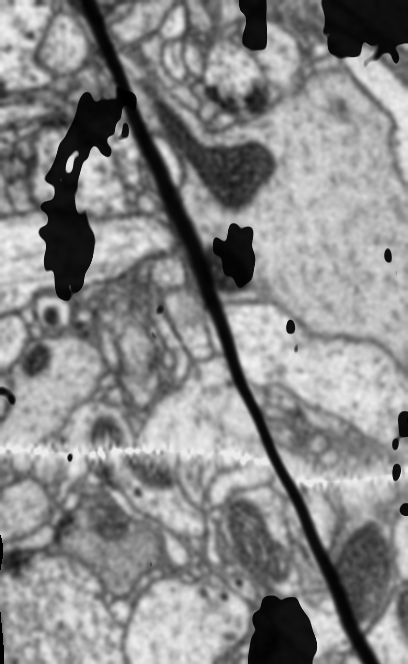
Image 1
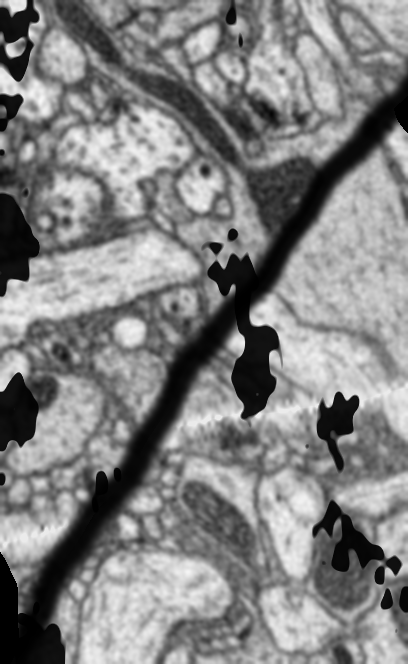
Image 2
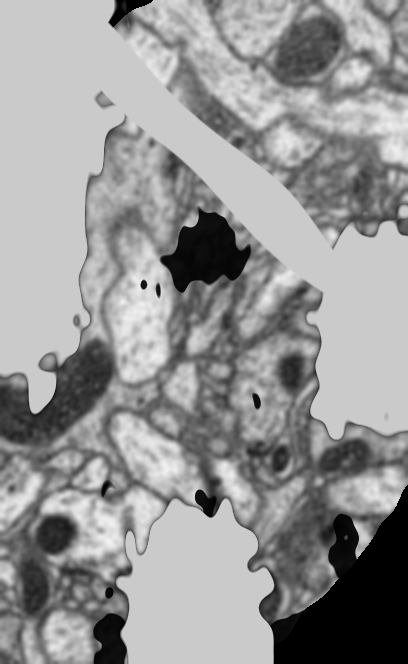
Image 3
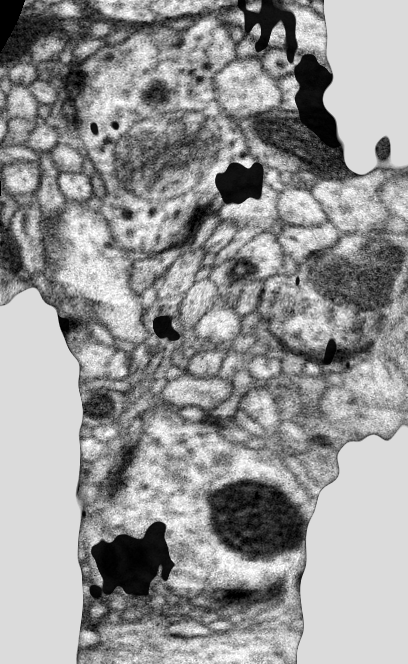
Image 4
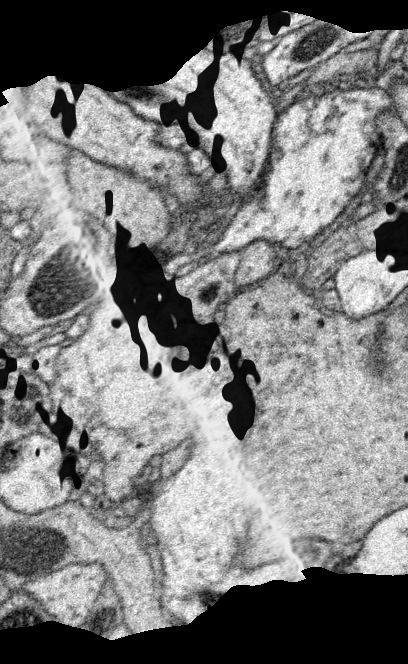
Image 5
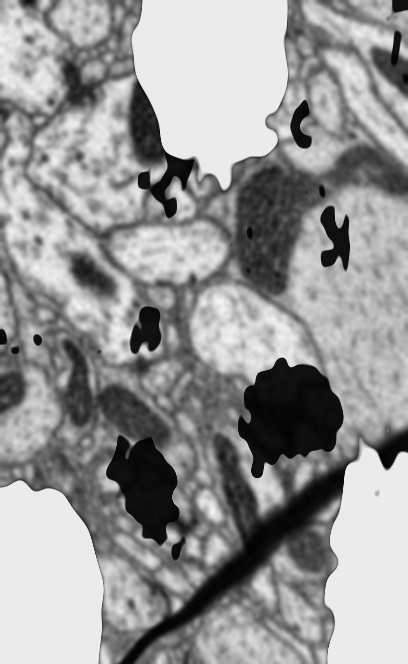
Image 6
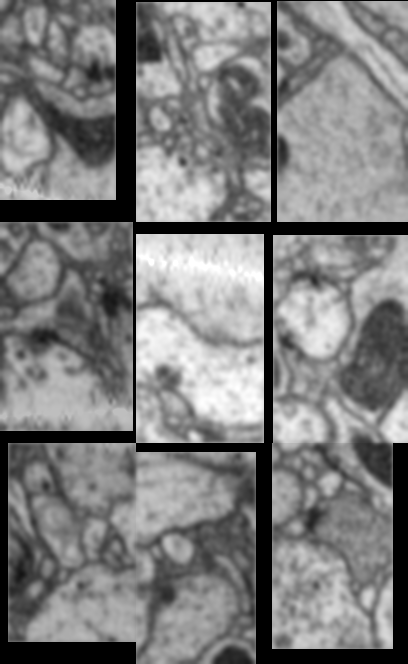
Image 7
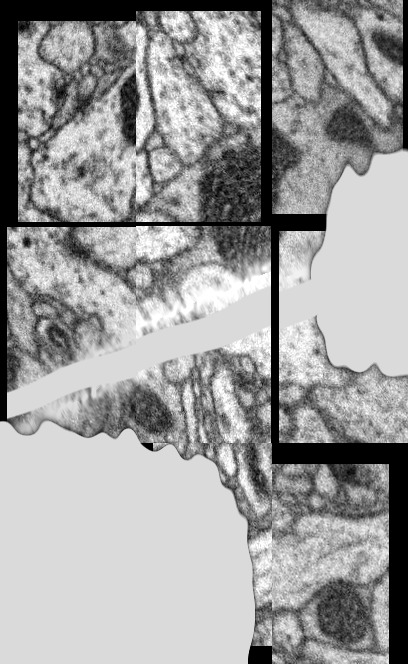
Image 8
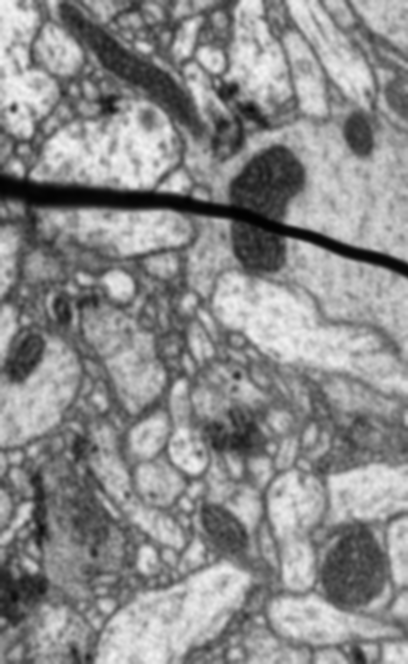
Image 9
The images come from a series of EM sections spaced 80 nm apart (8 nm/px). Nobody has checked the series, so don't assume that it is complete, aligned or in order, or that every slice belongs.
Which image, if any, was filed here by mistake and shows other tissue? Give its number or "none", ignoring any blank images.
4

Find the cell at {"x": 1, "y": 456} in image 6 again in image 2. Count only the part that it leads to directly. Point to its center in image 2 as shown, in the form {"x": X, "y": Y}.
{"x": 62, "y": 408}

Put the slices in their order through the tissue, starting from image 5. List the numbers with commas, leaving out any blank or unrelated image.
5, 7, 1, 2, 9, 3, 8, 6

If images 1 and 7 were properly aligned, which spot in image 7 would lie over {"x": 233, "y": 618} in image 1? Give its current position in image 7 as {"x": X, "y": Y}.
{"x": 218, "y": 184}

